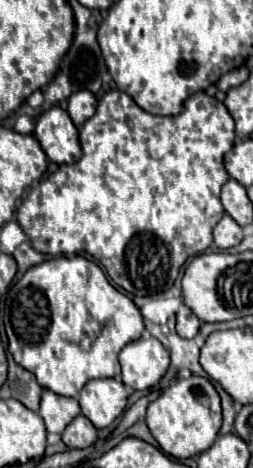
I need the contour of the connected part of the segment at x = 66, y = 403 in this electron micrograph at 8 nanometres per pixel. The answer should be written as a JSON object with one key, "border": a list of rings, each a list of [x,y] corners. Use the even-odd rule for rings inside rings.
{"border":[[[45,390],[41,396],[41,410],[39,416],[45,422],[47,432],[57,432],[61,434],[67,424],[79,414],[79,402],[75,398],[67,398],[67,396],[59,396],[51,390]]]}

